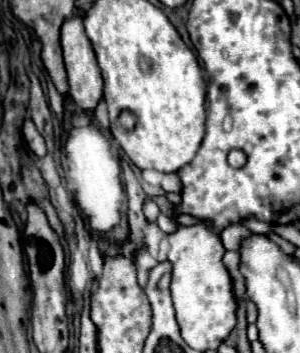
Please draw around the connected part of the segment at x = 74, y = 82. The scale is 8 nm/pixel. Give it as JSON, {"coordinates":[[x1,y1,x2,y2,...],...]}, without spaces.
{"coordinates":[[73,16,63,24,61,46,71,98,81,110,95,110,103,98,103,78,79,16]]}

